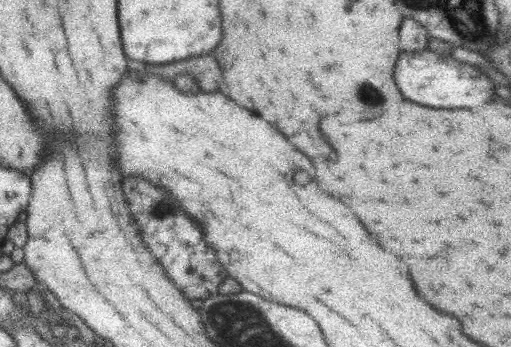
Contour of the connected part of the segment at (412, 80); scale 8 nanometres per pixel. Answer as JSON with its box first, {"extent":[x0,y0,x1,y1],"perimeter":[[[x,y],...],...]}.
{"extent":[393,48,493,108],"perimeter":[[[427,48],[419,52],[400,52],[393,68],[393,80],[405,100],[429,108],[471,108],[487,102],[493,94],[493,84],[473,65],[431,52]]]}

